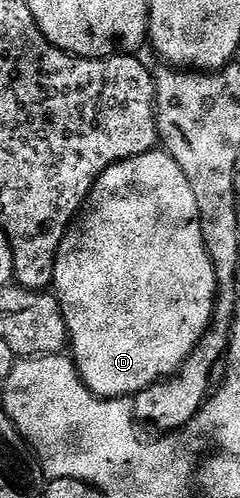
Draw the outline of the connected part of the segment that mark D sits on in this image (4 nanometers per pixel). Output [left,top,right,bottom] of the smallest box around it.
[51,150,217,398]

